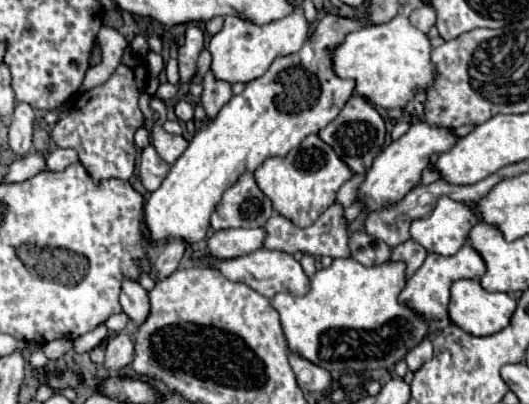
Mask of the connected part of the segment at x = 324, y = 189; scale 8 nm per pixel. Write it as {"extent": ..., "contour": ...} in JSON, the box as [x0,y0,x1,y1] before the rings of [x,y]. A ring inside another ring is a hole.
{"extent":[255,135,351,227],"contour":[[[319,135],[305,137],[299,147],[289,151],[285,157],[269,157],[255,171],[255,181],[259,189],[271,199],[273,209],[283,217],[291,219],[299,227],[307,227],[317,217],[335,203],[335,195],[339,187],[351,179],[351,169],[335,155],[333,147],[323,143]]]}

